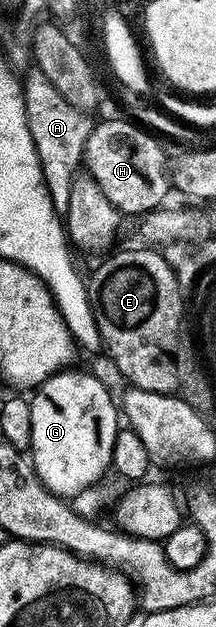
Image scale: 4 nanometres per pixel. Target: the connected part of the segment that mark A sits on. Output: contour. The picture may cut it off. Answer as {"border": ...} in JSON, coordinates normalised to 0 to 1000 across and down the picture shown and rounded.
{"border":[[[139,107],[106,124],[106,164],[120,175],[120,195],[139,215],[171,234],[176,258],[190,262],[194,281],[227,300],[250,338],[292,351],[319,335],[319,306],[375,265],[384,236],[421,215],[435,193],[407,180],[347,174],[292,156],[282,147],[245,137],[176,107]]]}

